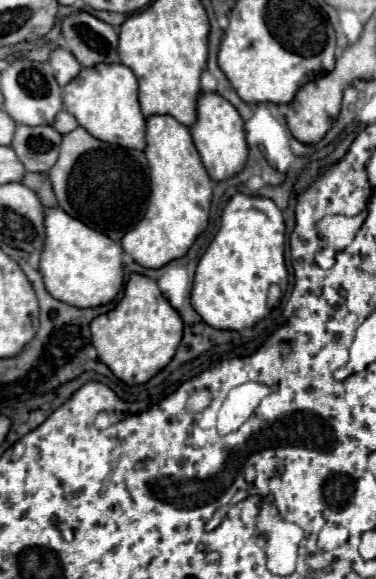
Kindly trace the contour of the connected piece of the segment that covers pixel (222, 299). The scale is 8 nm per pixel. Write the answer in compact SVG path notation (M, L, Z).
M236 194L224 208L220 230L202 256L190 294L194 310L216 330L246 330L275 308L288 286L284 218L268 198Z

